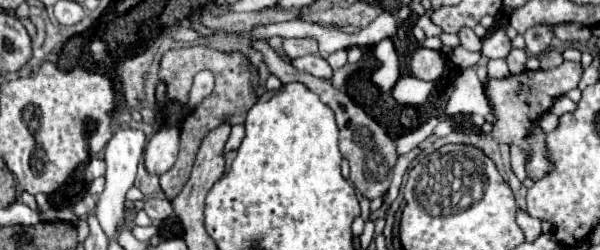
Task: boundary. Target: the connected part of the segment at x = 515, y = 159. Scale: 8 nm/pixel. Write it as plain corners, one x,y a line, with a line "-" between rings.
512,144
512,146
514,146
512,148
512,170
524,182
524,178
526,178
526,156
524,156
524,150
520,146
516,146
516,144

